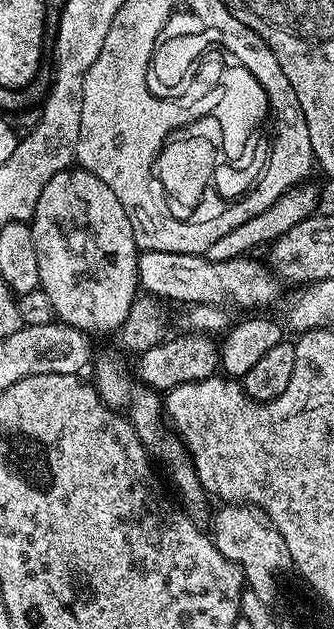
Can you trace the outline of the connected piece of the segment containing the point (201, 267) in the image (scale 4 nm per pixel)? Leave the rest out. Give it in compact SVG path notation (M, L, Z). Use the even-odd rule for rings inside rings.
M144 250L137 264L139 285L148 295L160 300L169 298L173 302L187 302L191 306L244 306L245 311L255 312L258 306L267 306L278 300L281 282L270 265L263 263L262 266L251 258L254 257L211 262L202 254Z

